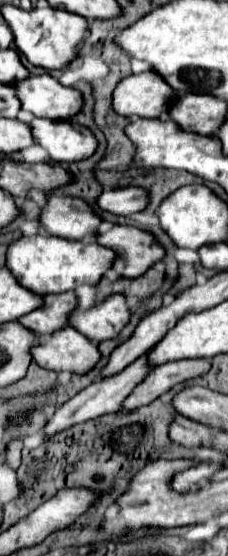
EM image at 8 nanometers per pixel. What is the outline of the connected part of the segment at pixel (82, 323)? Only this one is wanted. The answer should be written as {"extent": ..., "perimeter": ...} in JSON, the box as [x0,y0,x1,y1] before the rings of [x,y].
{"extent":[68,294,130,344],"perimeter":[[[114,294],[86,310],[76,306],[68,314],[68,324],[90,338],[94,344],[98,344],[116,336],[128,322],[128,318],[130,310],[126,306],[126,298],[122,294]]]}

